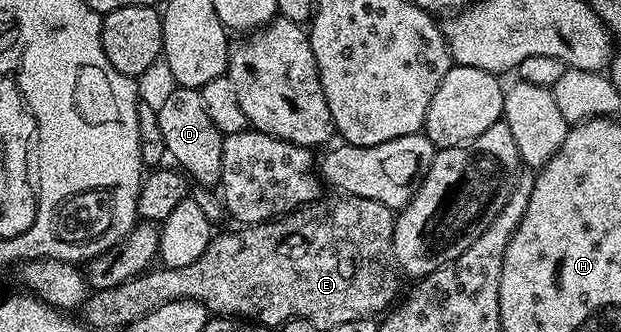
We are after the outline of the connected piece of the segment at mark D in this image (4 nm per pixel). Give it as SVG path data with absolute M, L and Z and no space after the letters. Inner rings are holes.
M173 86L172 92L156 107L158 126L162 128L164 150L171 162L188 176L193 184L215 188L222 177L222 141L224 136L210 121L206 105L195 87ZM176 162L176 163L175 163Z

